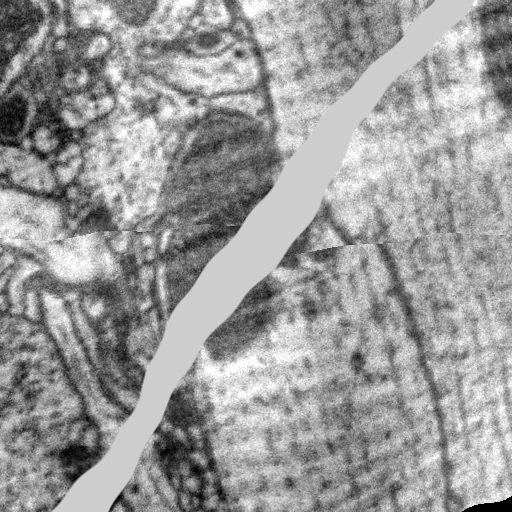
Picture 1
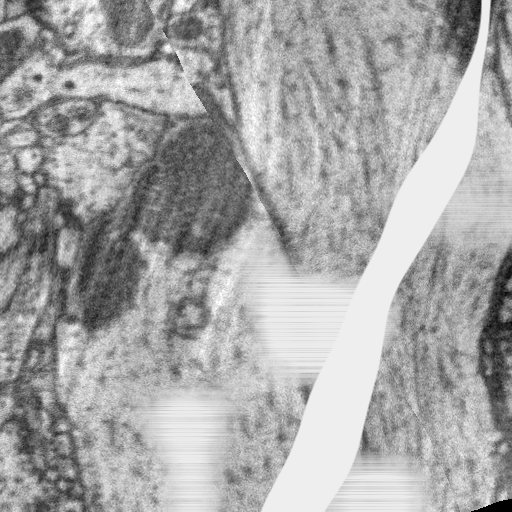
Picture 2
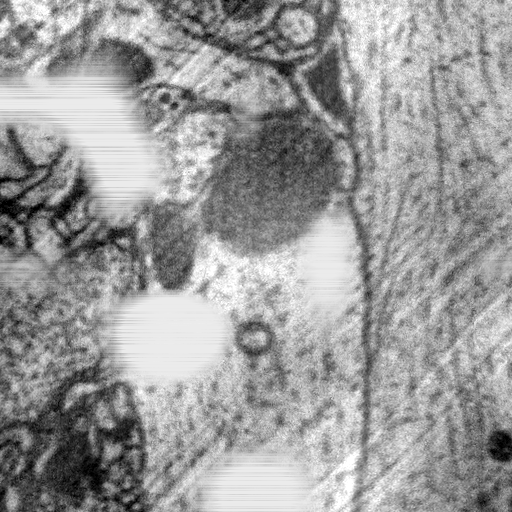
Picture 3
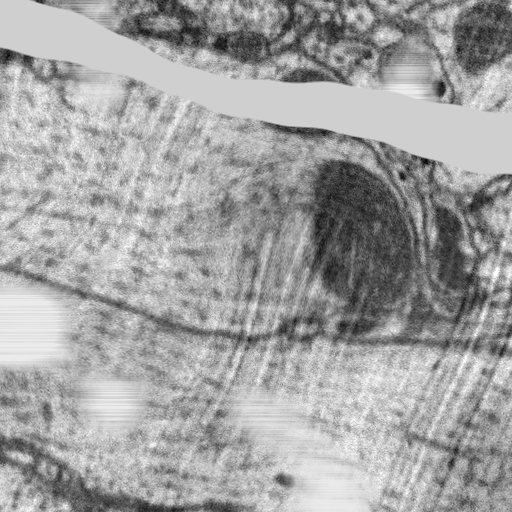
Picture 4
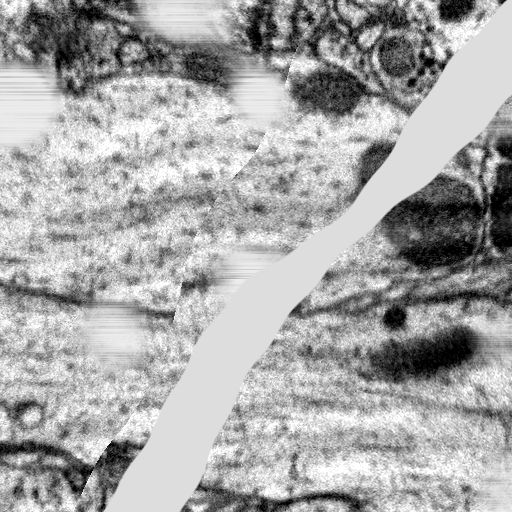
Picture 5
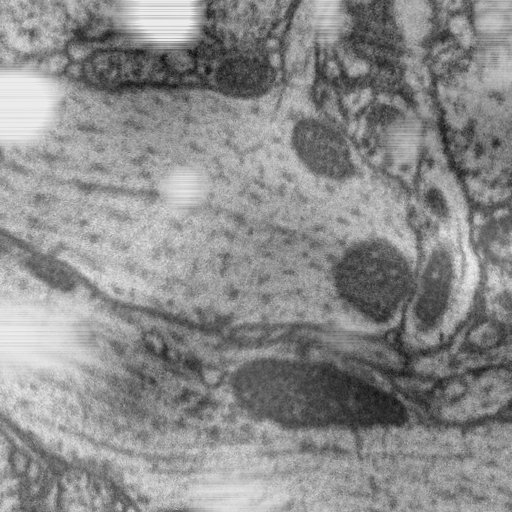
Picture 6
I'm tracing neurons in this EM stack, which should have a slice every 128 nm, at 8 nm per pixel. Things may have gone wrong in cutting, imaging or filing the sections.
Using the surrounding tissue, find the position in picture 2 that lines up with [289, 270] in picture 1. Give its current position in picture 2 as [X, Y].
[176, 276]

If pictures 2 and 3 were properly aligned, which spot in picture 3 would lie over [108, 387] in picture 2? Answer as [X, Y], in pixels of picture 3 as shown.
[177, 394]

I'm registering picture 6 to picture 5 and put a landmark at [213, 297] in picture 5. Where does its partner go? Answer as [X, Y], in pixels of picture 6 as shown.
[154, 333]

